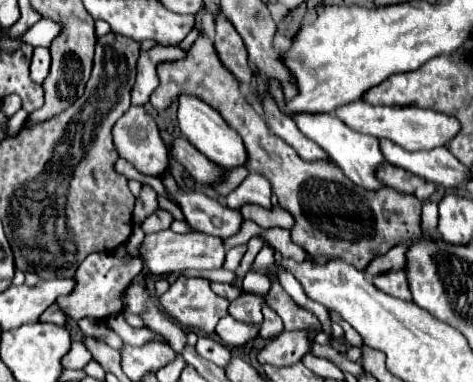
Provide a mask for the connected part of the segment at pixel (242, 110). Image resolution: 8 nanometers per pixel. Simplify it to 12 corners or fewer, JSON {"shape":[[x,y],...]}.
{"shape":[[205,31],[157,67],[151,105],[205,99],[241,135],[309,255],[363,271],[419,237],[421,201],[303,161]]}

